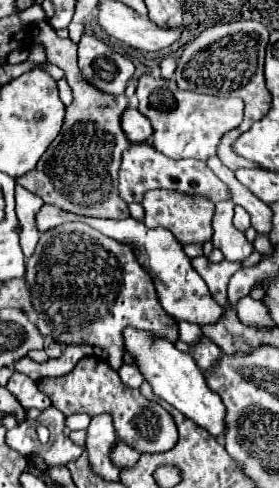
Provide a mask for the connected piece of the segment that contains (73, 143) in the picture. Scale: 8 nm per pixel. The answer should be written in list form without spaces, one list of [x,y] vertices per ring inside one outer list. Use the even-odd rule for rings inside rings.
[[[47,22],[33,26],[33,42],[45,44],[47,60],[65,70],[67,84],[73,92],[73,102],[67,106],[65,122],[55,142],[45,150],[41,162],[29,174],[17,178],[17,184],[37,194],[43,202],[55,204],[67,212],[91,218],[129,218],[127,204],[117,192],[117,172],[121,154],[131,146],[123,128],[121,114],[127,108],[127,98],[105,94],[87,82],[77,66],[77,44],[69,38],[59,38]]]

